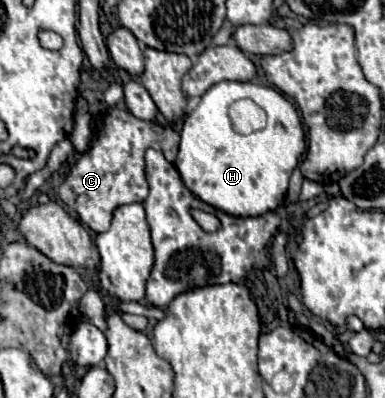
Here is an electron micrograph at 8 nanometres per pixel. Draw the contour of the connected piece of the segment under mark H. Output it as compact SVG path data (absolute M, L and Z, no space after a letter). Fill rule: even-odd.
M222 81L212 85L198 107L186 115L180 131L178 157L174 161L186 187L204 203L236 217L254 217L274 211L286 195L290 173L306 149L300 117L290 101L276 89L258 83ZM250 97L268 115L268 125L250 135L240 135L228 119L228 105Z

